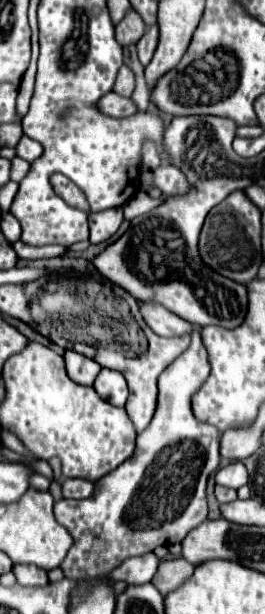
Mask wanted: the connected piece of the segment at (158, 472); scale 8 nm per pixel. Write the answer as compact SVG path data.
M194 329L190 347L158 379L158 407L152 423L138 435L134 455L98 479L90 499L60 499L54 505L56 521L74 537L74 545L60 565L68 579L76 581L110 573L130 557L150 553L160 545L180 543L188 531L206 521L206 483L220 465L222 433L194 417L192 397L208 375L208 355L198 329Z

